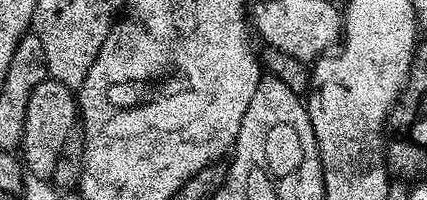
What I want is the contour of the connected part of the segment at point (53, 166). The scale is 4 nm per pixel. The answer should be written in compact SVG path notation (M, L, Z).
M50 78L43 80L33 94L29 94L29 104L25 106L25 132L21 145L21 160L26 171L39 180L50 181L51 175L59 168L59 155L63 152L63 147L67 144L67 139L71 136L71 131L77 128L77 96L72 89L66 88L61 82Z

